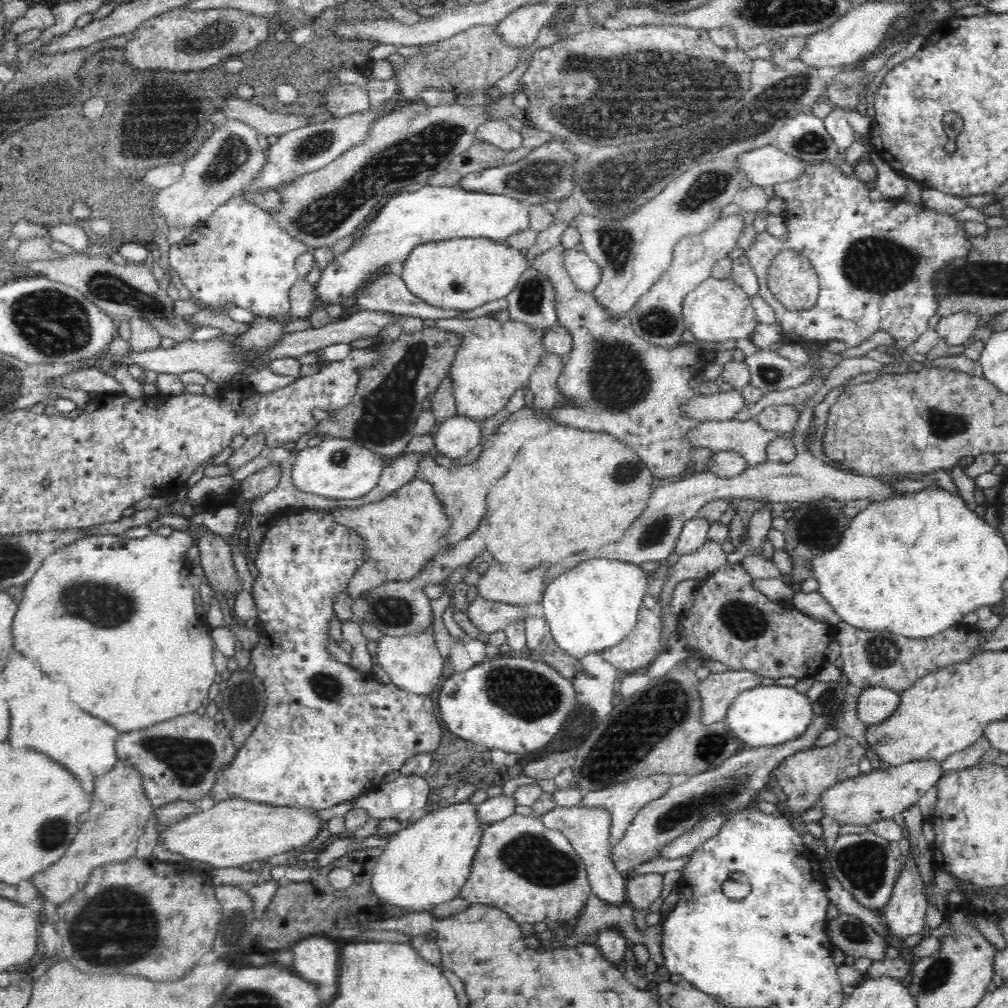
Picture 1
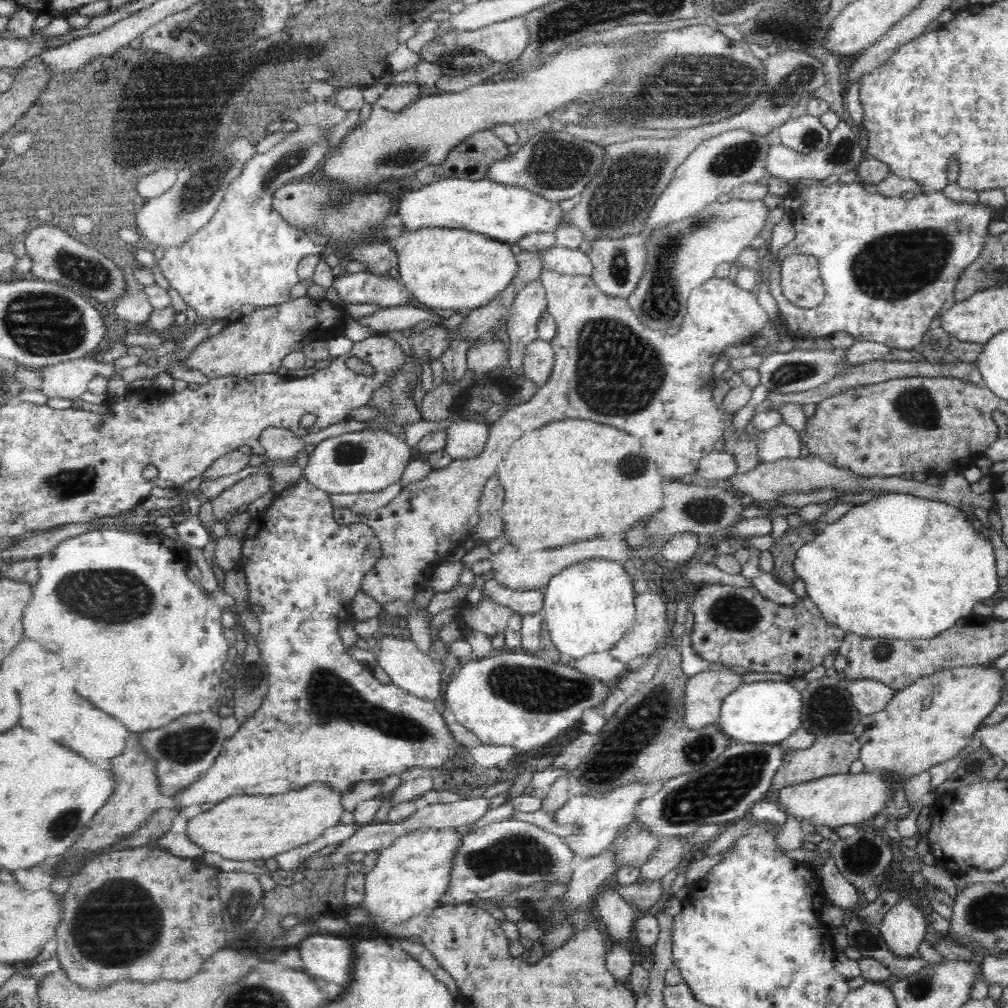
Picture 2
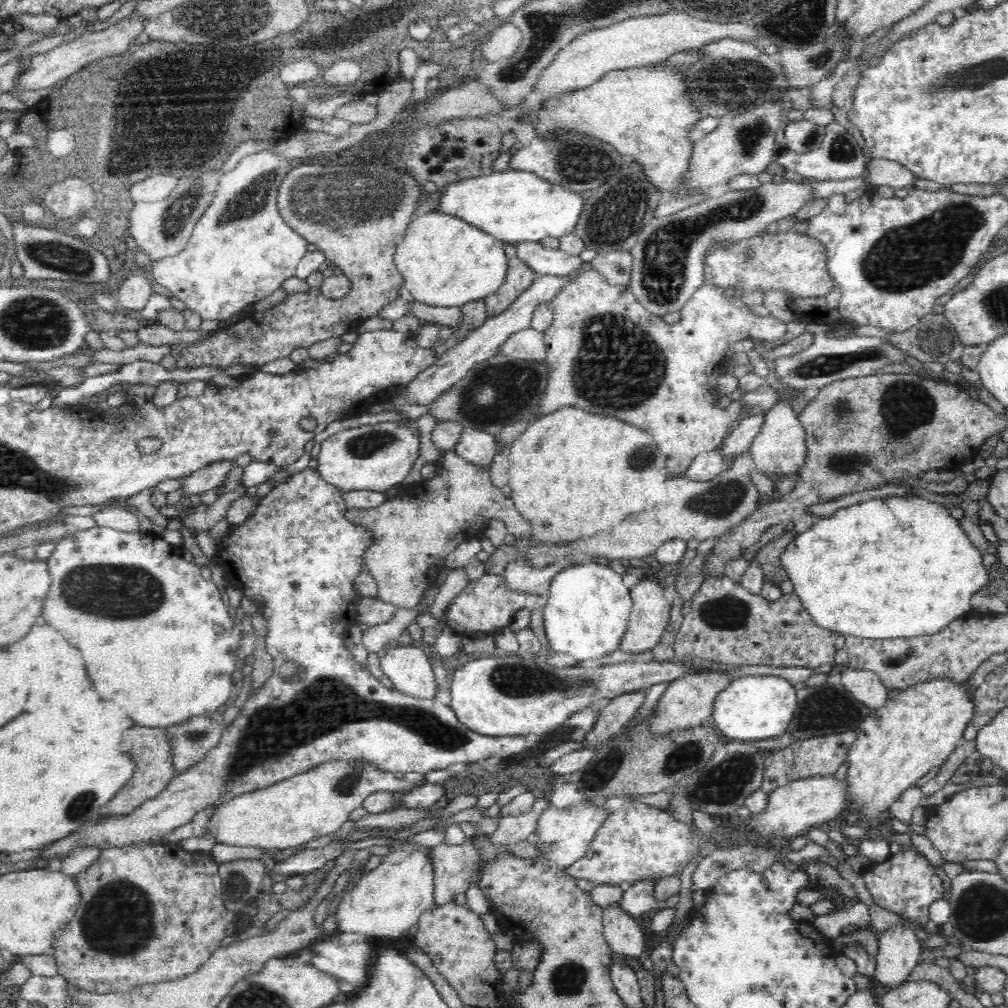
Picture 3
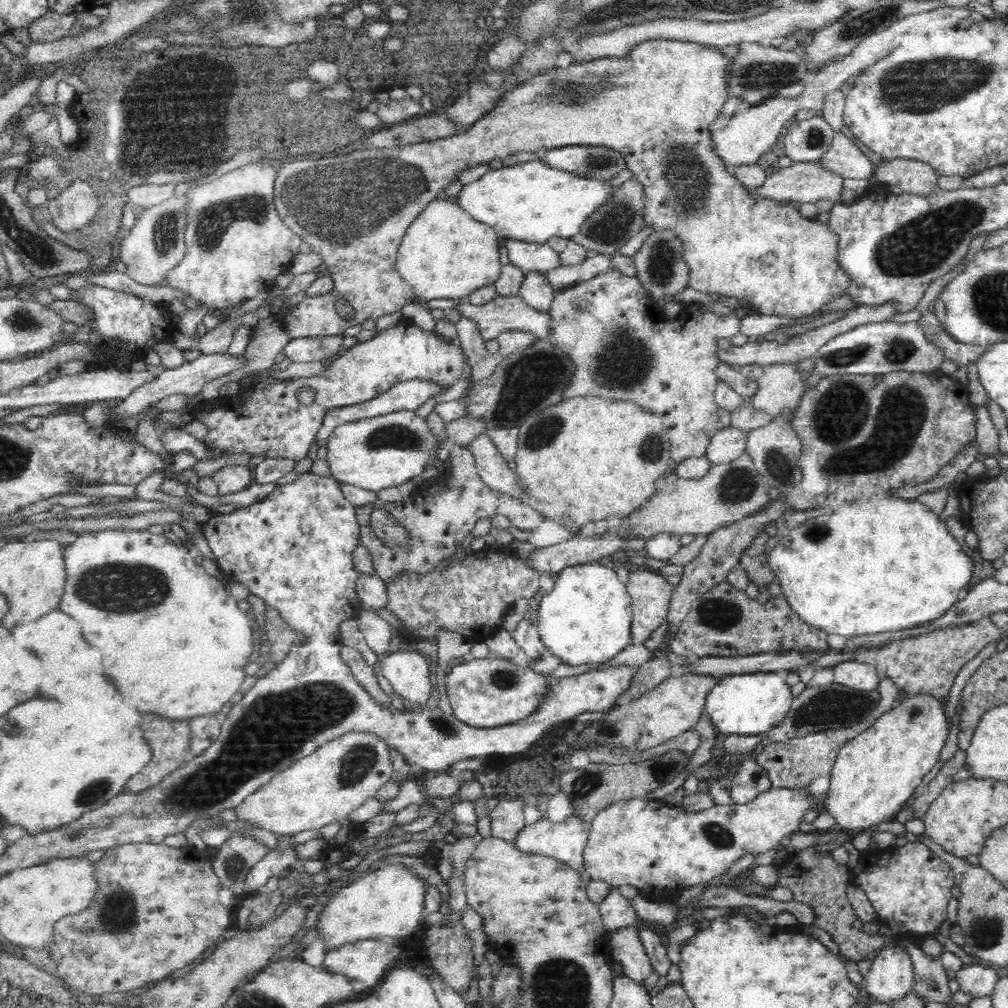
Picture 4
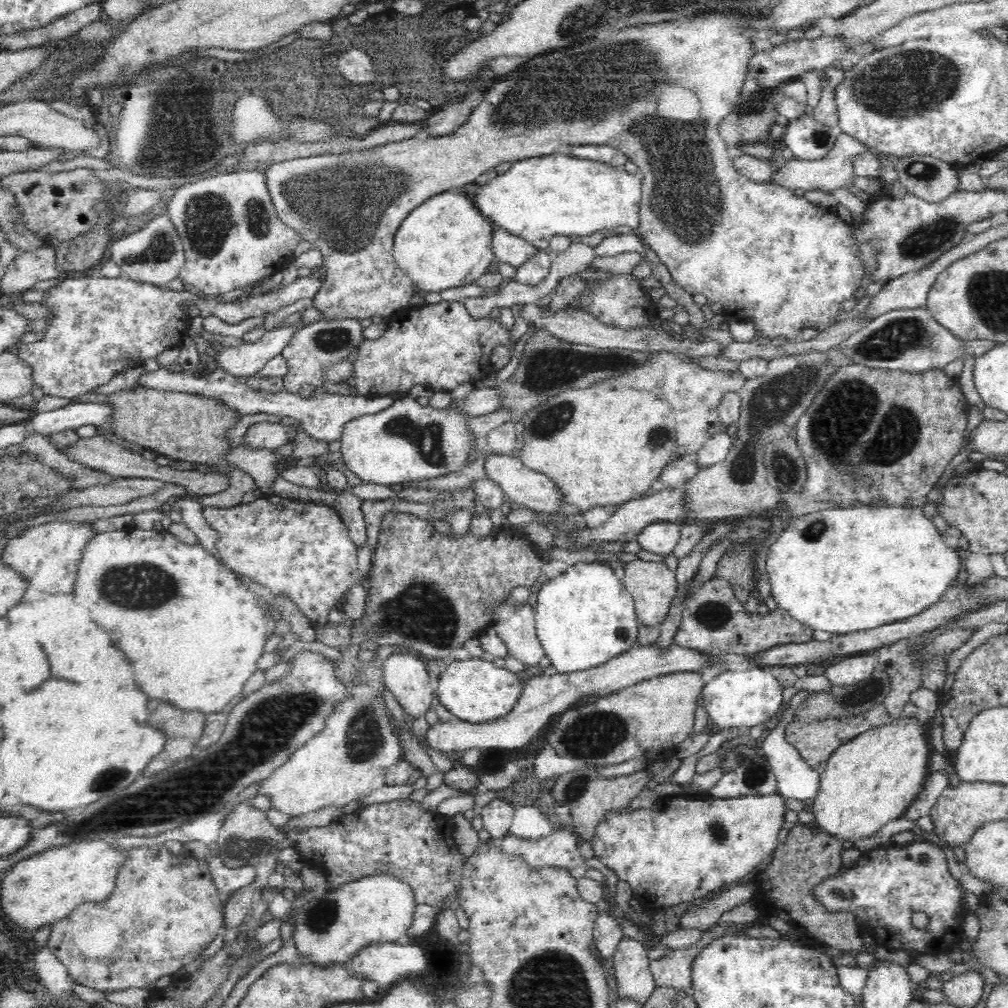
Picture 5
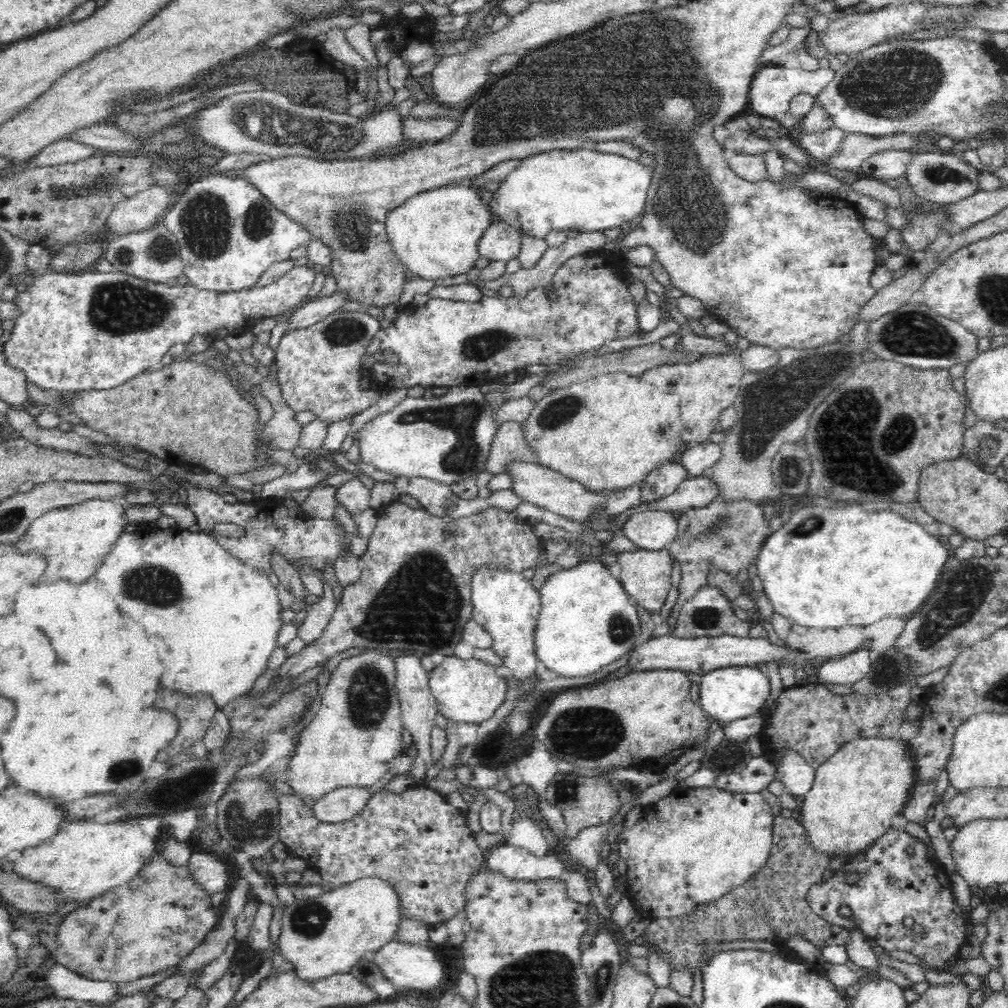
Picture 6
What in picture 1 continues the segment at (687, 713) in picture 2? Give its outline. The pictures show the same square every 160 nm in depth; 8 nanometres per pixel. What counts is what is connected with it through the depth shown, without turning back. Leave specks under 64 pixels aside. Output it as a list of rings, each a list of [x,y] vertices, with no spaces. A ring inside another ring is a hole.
[[[728,670],[699,679],[695,691],[701,699],[701,722],[708,725],[722,721],[735,698],[760,686],[761,677],[751,670]]]

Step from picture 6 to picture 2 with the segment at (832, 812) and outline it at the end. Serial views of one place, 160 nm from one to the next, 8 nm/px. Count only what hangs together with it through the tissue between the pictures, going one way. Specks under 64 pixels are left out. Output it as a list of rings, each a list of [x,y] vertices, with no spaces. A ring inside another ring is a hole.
[[[958,666],[939,670],[934,674],[919,678],[908,688],[898,690],[884,710],[862,716],[854,728],[854,736],[861,744],[860,762],[866,772],[880,771],[885,774],[906,775],[912,778],[929,770],[935,764],[946,762],[962,750],[968,741],[977,737],[977,730],[986,723],[986,718],[1002,700],[1006,680],[1002,682],[1002,670],[976,666]]]

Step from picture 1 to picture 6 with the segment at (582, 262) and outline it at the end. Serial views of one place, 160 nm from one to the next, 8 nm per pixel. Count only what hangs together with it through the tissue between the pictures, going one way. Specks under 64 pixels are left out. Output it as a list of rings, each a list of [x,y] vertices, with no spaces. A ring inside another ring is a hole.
[[[504,221],[492,223],[478,245],[480,258],[507,262],[508,259],[518,258],[520,254],[520,231]]]

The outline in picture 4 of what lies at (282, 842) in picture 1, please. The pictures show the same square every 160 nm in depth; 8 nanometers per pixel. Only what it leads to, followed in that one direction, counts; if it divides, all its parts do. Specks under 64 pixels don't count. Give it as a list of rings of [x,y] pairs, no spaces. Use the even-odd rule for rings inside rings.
[[[344,733],[344,738],[336,737],[336,742],[328,741],[328,746],[319,746],[315,751],[316,754],[312,753],[312,758],[301,758],[296,762],[296,766],[282,770],[268,784],[235,806],[234,809],[238,810],[240,818],[250,820],[260,828],[266,828],[280,836],[288,836],[302,830],[318,830],[322,826],[348,817],[352,810],[356,810],[366,800],[376,796],[377,790],[387,784],[394,772],[388,745],[384,746],[384,742],[380,742],[380,737],[376,738],[374,733]]]

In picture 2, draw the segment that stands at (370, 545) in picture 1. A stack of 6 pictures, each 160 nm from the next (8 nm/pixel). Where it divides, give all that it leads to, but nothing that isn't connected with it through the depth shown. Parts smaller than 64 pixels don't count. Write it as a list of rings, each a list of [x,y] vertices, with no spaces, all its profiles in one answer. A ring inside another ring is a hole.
[[[542,270],[540,279],[544,285],[547,296],[547,311],[552,315],[555,320],[557,331],[555,335],[549,340],[553,351],[555,352],[554,366],[549,374],[548,378],[543,382],[543,385],[535,392],[535,395],[525,402],[524,404],[512,407],[508,409],[498,420],[496,420],[491,426],[489,426],[489,437],[486,442],[484,451],[478,457],[470,459],[454,459],[448,466],[442,469],[433,469],[428,477],[422,478],[417,482],[412,482],[398,493],[396,498],[393,498],[386,506],[382,506],[377,510],[370,513],[356,514],[347,509],[335,508],[334,519],[341,525],[348,526],[358,523],[368,525],[368,528],[372,529],[372,532],[378,537],[381,542],[382,558],[376,562],[374,566],[364,575],[359,592],[372,597],[378,604],[384,604],[392,602],[392,598],[401,600],[414,598],[418,594],[418,590],[427,589],[431,580],[432,566],[436,562],[440,562],[440,559],[444,558],[448,551],[454,550],[460,542],[466,541],[473,533],[474,528],[478,526],[480,516],[478,513],[478,506],[480,499],[482,498],[484,486],[487,481],[496,473],[497,467],[500,462],[504,461],[507,451],[512,447],[512,444],[516,442],[524,433],[531,430],[539,429],[541,426],[547,425],[549,422],[563,421],[567,418],[582,419],[594,421],[600,424],[610,425],[617,429],[623,430],[625,433],[638,438],[642,443],[642,447],[648,453],[648,456],[657,462],[659,472],[664,476],[692,476],[699,468],[700,460],[704,458],[706,454],[715,450],[715,444],[718,440],[724,436],[724,430],[730,428],[734,413],[726,413],[724,409],[720,409],[718,404],[712,399],[712,390],[716,387],[717,381],[713,377],[712,366],[715,362],[718,362],[722,358],[722,350],[734,342],[747,342],[755,338],[760,334],[762,328],[767,324],[772,313],[768,310],[768,306],[765,306],[758,302],[757,296],[738,287],[736,283],[732,283],[729,278],[718,278],[713,276],[701,284],[698,288],[695,288],[690,293],[690,301],[686,306],[686,314],[683,323],[680,326],[680,330],[675,335],[670,335],[666,332],[660,332],[650,329],[646,324],[640,321],[640,318],[634,314],[630,303],[627,299],[620,297],[610,297],[608,294],[604,294],[598,287],[596,287],[593,278],[584,276],[567,276],[566,274],[558,274],[555,270]]]

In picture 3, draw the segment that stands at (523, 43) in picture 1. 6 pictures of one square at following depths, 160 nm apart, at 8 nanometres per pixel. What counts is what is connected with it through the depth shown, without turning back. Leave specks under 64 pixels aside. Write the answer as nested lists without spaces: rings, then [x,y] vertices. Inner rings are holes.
[[[503,23],[494,29],[486,44],[478,46],[485,60],[496,62],[508,60],[521,46],[523,35],[515,24]]]

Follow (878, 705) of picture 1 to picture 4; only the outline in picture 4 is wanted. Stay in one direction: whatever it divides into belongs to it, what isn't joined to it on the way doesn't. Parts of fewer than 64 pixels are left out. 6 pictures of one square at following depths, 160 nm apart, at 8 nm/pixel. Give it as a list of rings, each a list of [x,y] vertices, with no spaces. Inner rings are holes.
[[[845,661],[832,667],[834,670],[834,681],[842,683],[853,689],[871,692],[878,688],[880,678],[874,666],[857,661]]]

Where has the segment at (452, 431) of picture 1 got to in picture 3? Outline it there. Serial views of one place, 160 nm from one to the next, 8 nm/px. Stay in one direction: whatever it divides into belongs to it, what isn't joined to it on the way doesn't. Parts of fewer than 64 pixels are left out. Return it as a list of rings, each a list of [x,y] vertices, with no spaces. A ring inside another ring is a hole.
[[[472,428],[462,431],[454,449],[455,454],[478,467],[491,467],[497,450],[495,435]]]

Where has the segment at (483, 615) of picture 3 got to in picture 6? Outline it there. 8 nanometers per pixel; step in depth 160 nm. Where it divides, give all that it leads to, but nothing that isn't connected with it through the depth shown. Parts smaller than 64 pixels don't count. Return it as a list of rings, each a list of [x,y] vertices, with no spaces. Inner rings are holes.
[[[396,500],[382,505],[377,510],[377,516],[376,528],[367,541],[367,550],[359,558],[360,580],[343,590],[324,632],[299,653],[289,656],[282,666],[264,671],[249,690],[251,694],[270,691],[278,676],[297,678],[308,668],[328,661],[346,648],[356,648],[356,646],[365,649],[374,648],[378,652],[386,648],[398,648],[408,652],[422,652],[424,655],[440,652],[445,656],[452,656],[456,644],[461,640],[464,625],[472,614],[471,576],[476,569],[482,569],[484,565],[494,565],[521,573],[527,568],[541,567],[540,556],[543,553],[544,541],[534,534],[530,523],[519,520],[511,511],[507,512],[500,507],[488,507],[468,518],[455,520],[448,517],[434,517],[424,508],[410,508],[400,500]]]

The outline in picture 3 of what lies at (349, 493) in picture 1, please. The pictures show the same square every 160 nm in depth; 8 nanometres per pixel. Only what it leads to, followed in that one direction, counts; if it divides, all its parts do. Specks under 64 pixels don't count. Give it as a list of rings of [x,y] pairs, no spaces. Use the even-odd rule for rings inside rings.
[[[398,421],[348,428],[331,435],[321,445],[317,473],[326,483],[336,486],[342,492],[383,492],[387,488],[401,486],[420,454],[418,435]]]

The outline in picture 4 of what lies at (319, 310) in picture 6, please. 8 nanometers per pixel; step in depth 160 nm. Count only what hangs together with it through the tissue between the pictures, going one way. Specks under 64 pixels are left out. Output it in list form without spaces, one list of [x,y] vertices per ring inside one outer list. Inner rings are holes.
[[[219,352],[216,354],[202,354],[193,361],[185,361],[180,367],[166,369],[161,374],[156,376],[152,382],[148,382],[136,388],[128,398],[122,399],[122,402],[110,409],[109,416],[128,416],[137,415],[142,412],[145,408],[148,408],[150,404],[166,398],[171,394],[184,394],[194,395],[204,388],[206,382],[214,380],[214,378],[222,378],[222,376],[228,376],[230,372],[234,370],[240,370],[240,368],[246,367],[248,364],[248,357],[246,353],[240,356],[233,356],[226,352]]]

